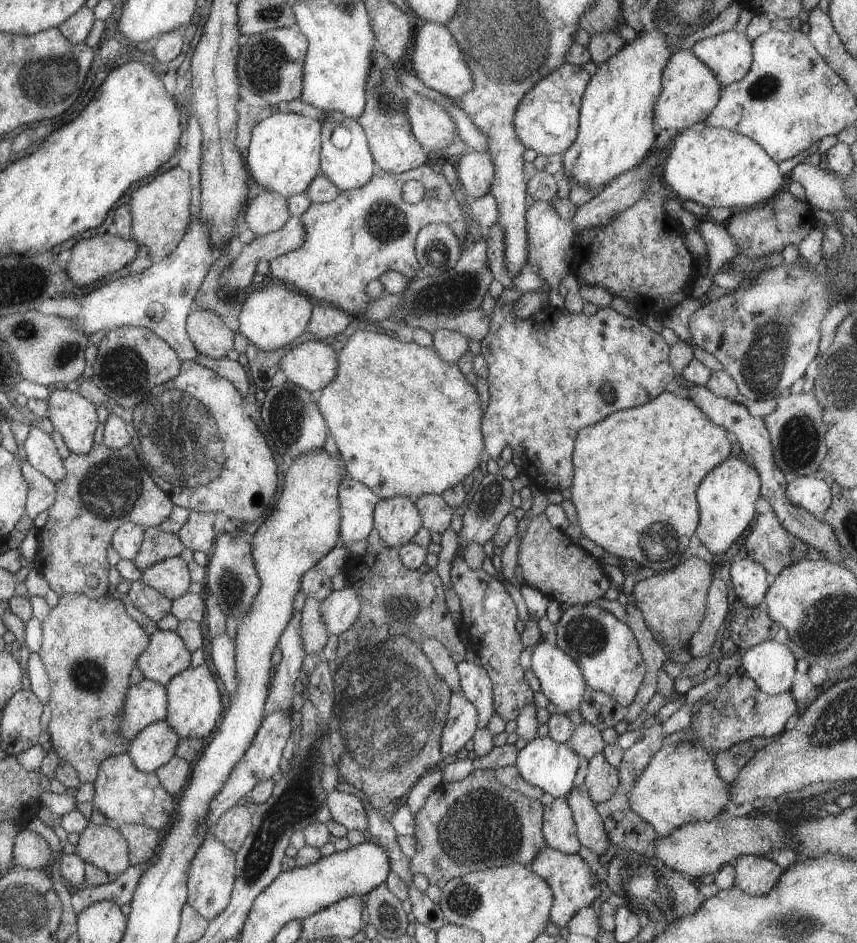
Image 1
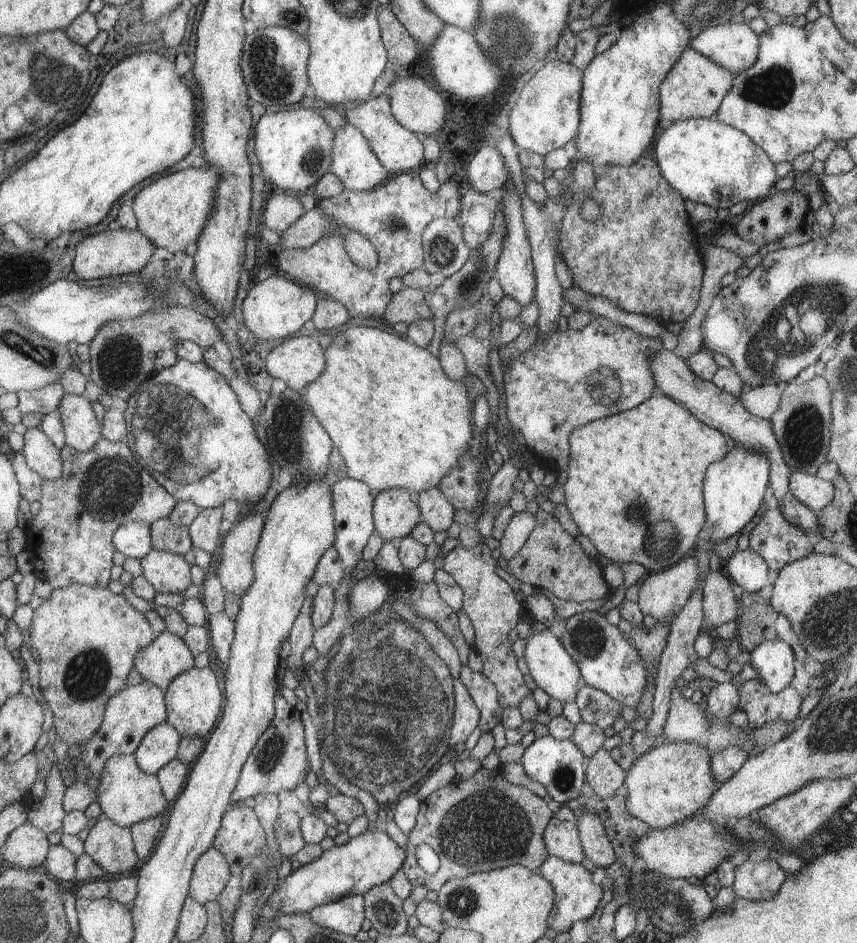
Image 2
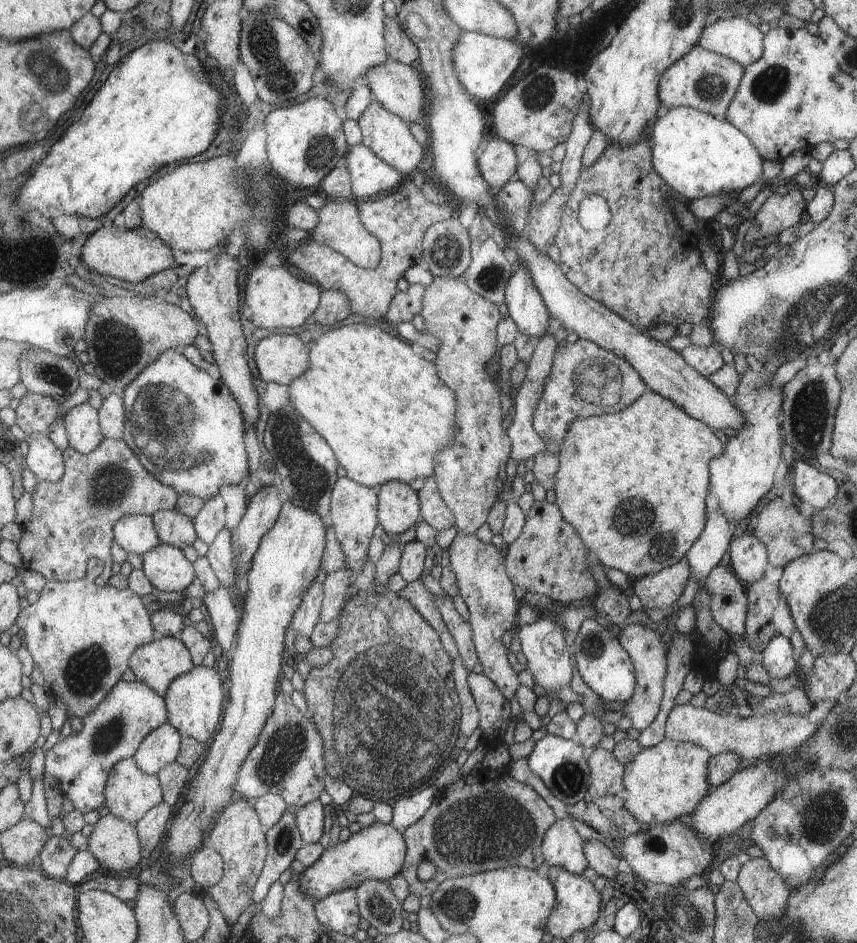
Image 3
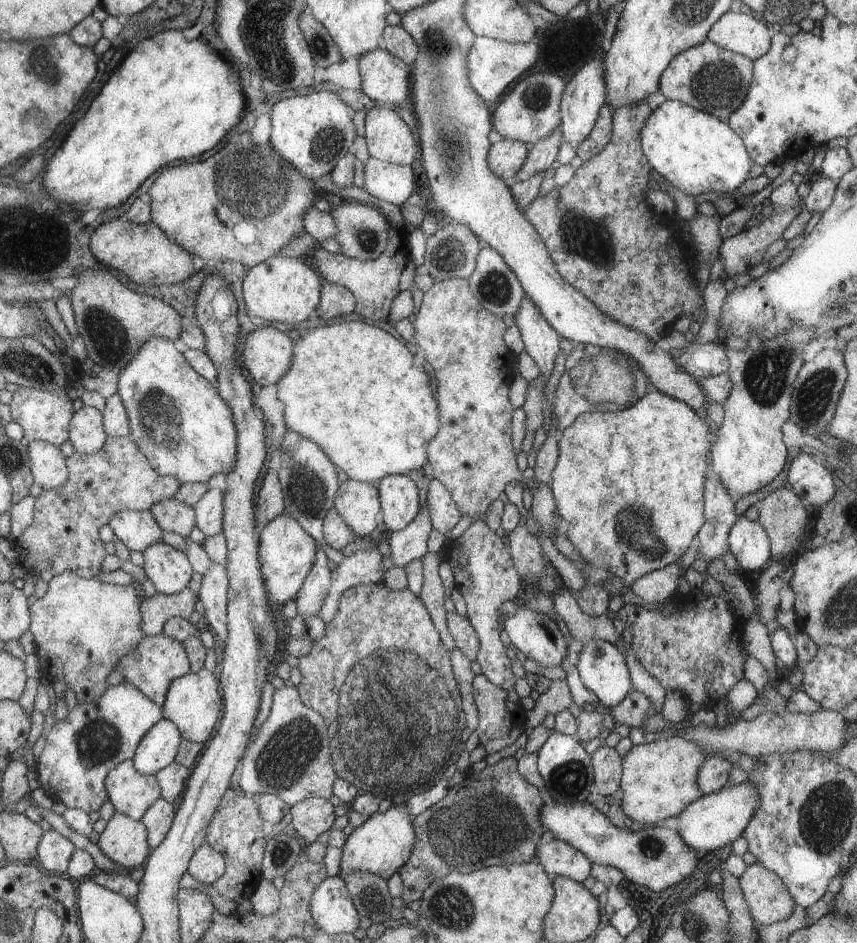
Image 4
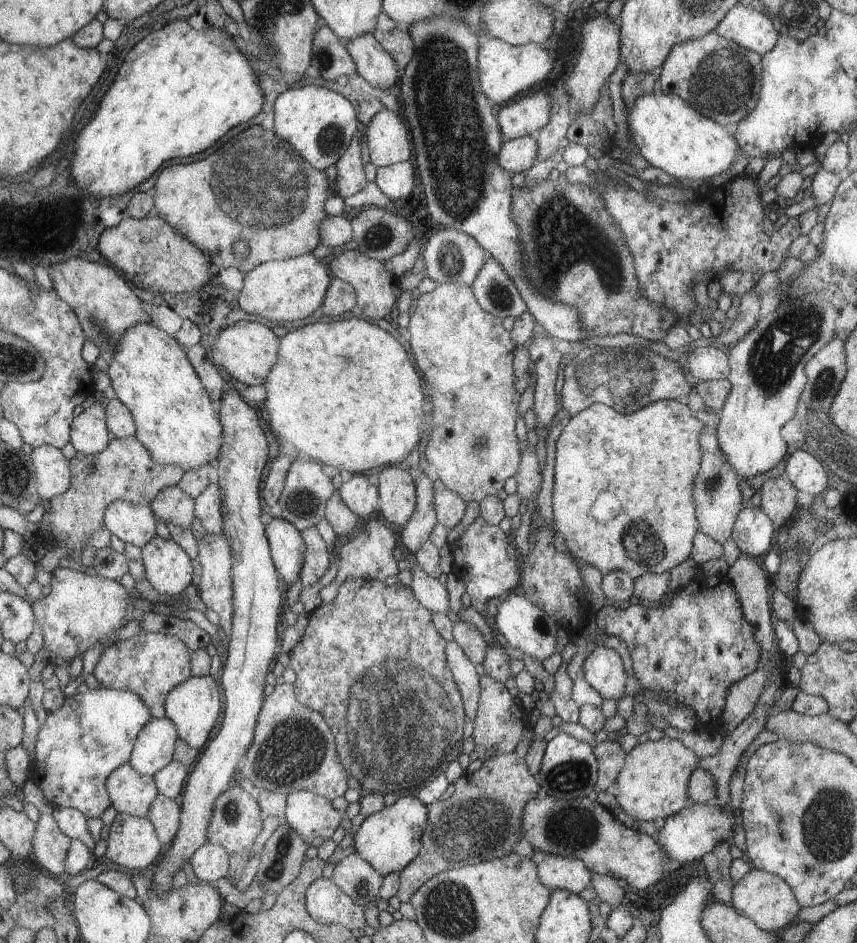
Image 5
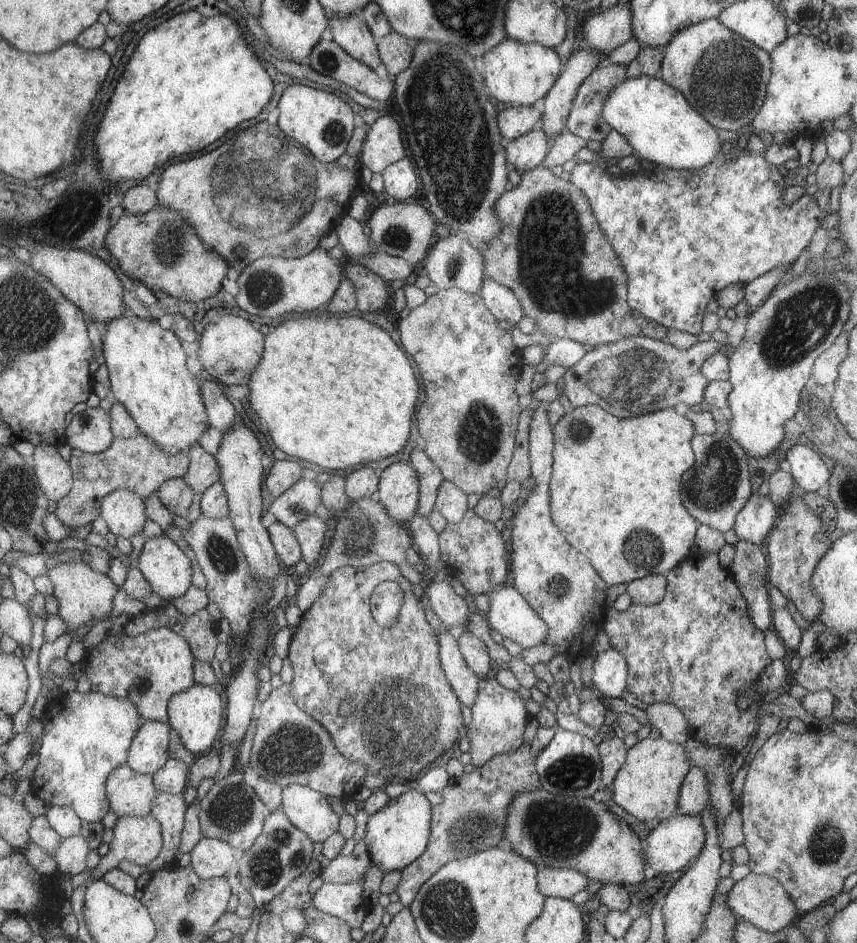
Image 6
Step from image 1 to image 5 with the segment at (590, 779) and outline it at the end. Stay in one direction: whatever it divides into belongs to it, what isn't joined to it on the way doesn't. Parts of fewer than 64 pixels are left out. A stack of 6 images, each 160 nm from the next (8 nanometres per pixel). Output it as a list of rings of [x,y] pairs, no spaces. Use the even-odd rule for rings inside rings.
[[[603,741],[594,748],[598,763],[598,788],[606,791],[617,783],[617,776],[625,763],[624,749],[616,741]]]

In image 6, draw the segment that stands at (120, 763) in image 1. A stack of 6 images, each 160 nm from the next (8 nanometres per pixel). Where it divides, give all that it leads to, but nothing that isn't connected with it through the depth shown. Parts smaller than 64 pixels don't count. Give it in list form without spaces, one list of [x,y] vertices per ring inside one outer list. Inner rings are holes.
[[[127,764],[111,772],[106,789],[112,812],[118,817],[148,816],[158,797],[154,776],[137,773]]]

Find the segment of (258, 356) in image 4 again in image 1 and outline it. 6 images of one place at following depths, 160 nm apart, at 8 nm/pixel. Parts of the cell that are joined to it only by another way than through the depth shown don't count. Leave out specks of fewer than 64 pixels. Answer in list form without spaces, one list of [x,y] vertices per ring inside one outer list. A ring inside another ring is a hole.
[[[307,341],[291,348],[281,360],[287,380],[317,395],[335,380],[339,354],[331,341]]]

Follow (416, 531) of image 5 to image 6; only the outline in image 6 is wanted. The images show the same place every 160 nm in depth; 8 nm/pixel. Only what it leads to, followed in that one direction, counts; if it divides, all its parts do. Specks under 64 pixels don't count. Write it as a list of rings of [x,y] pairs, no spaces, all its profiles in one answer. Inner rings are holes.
[[[421,445],[412,451],[410,464],[416,471],[419,480],[420,492],[416,515],[428,518],[435,509],[437,490],[445,478],[440,469],[428,458],[428,455],[423,453]]]

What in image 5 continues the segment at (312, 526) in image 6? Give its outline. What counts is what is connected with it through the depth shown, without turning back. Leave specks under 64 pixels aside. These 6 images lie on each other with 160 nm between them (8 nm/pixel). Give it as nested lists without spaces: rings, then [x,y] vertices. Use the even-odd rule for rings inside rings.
[[[316,526],[303,530],[303,539],[307,545],[306,560],[303,564],[302,574],[299,576],[302,586],[310,586],[319,582],[330,568],[330,554],[326,550],[324,540],[316,532]]]

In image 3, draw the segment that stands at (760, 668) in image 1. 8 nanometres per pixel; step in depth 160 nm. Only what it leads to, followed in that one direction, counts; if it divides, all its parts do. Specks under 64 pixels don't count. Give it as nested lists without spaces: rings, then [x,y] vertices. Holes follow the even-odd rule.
[[[777,634],[762,652],[762,665],[770,679],[791,677],[796,670],[797,655],[788,638]]]

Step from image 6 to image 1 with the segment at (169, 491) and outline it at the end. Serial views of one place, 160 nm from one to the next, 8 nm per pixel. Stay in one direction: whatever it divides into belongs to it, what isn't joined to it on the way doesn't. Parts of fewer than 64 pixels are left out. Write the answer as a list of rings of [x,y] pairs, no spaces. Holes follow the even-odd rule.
[[[148,527],[146,538],[133,562],[144,573],[148,568],[168,558],[180,557],[184,548],[183,541],[177,534],[164,532],[158,527]]]

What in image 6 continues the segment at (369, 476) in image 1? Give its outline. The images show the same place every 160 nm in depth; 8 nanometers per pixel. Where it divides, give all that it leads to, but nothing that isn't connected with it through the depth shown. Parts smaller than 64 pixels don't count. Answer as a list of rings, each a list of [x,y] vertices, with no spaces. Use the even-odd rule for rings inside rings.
[[[330,314],[330,318],[310,315],[271,328],[266,343],[263,360],[248,384],[248,404],[267,422],[270,438],[285,454],[326,470],[339,471],[394,456],[406,446],[420,386],[406,353],[382,327],[376,328],[362,318],[348,318],[345,314]]]

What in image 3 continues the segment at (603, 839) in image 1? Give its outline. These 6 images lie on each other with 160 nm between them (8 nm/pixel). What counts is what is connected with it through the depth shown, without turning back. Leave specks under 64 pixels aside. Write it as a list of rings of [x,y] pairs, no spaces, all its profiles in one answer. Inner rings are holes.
[[[586,840],[584,853],[589,868],[595,870],[598,876],[616,880],[616,876],[620,874],[618,865],[621,859],[614,854],[612,848],[608,848],[600,840]]]

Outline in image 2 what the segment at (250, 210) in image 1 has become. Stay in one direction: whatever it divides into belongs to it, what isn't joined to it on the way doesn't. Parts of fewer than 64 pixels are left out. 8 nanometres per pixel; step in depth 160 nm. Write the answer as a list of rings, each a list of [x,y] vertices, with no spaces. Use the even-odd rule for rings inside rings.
[[[274,195],[268,200],[264,210],[264,226],[276,232],[284,232],[305,214],[304,205],[294,196]]]

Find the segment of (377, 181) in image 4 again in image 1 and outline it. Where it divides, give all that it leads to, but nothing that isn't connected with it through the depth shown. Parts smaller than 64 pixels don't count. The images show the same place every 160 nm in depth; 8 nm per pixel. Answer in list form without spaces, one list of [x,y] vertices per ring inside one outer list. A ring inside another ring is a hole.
[[[352,117],[326,118],[322,125],[320,175],[333,182],[341,191],[364,186],[378,172],[366,129]]]

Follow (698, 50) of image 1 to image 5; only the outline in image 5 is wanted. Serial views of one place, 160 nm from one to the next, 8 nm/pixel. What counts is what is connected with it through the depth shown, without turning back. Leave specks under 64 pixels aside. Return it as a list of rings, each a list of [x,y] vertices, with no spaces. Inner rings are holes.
[[[735,4],[713,30],[718,36],[764,56],[775,47],[781,33],[774,29],[770,16],[742,4]]]

